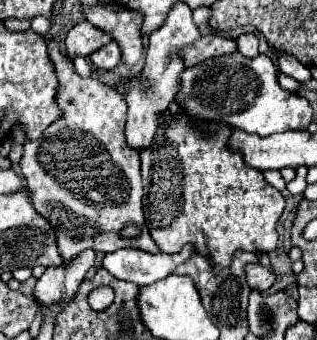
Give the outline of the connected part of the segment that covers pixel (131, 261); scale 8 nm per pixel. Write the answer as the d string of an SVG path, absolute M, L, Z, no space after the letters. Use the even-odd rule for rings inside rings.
M185 246L177 254L149 254L141 250L117 250L117 252L105 254L101 266L119 280L145 286L171 274L191 254L195 254L193 246Z

